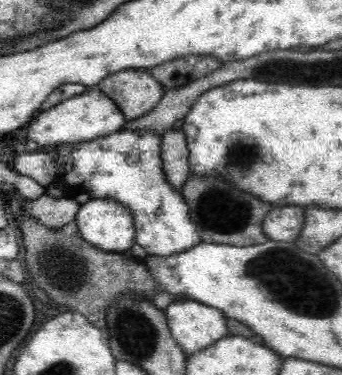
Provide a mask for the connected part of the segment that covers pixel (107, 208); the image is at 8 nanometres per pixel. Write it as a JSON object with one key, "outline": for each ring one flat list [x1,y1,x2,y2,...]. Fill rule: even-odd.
{"outline":[[89,199,79,207,75,225,83,241,103,253,125,253,137,243,131,213,115,201]]}

